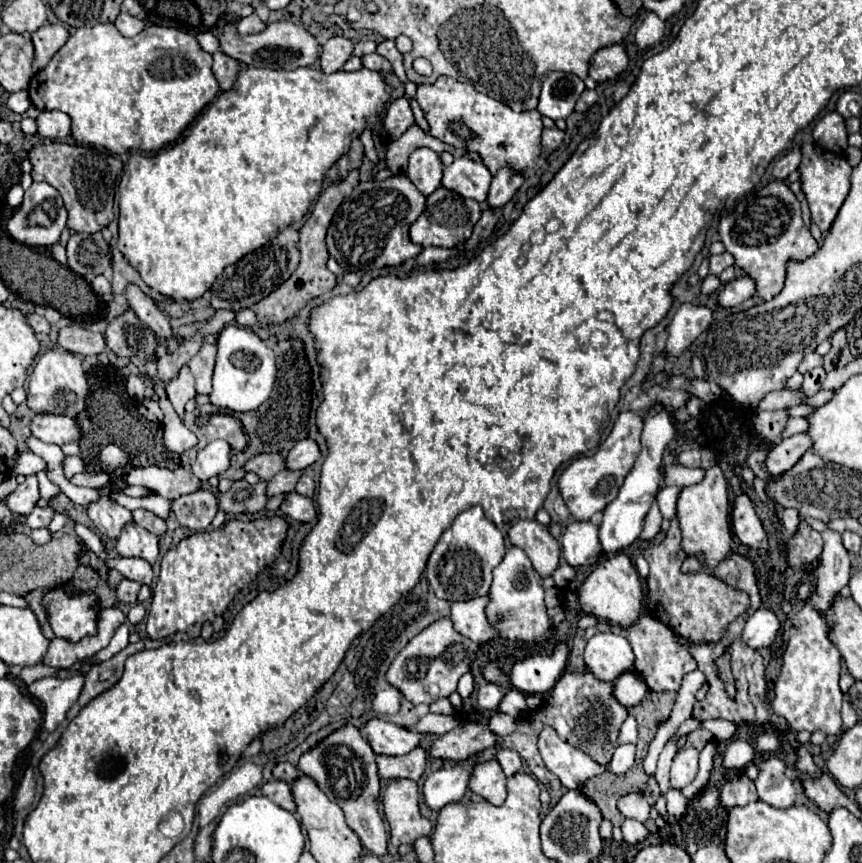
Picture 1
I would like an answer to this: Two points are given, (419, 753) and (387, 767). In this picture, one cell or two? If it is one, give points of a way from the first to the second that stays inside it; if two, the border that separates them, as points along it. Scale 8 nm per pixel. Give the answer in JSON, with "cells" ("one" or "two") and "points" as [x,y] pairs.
{"cells":"one","points":[[403,759]]}

